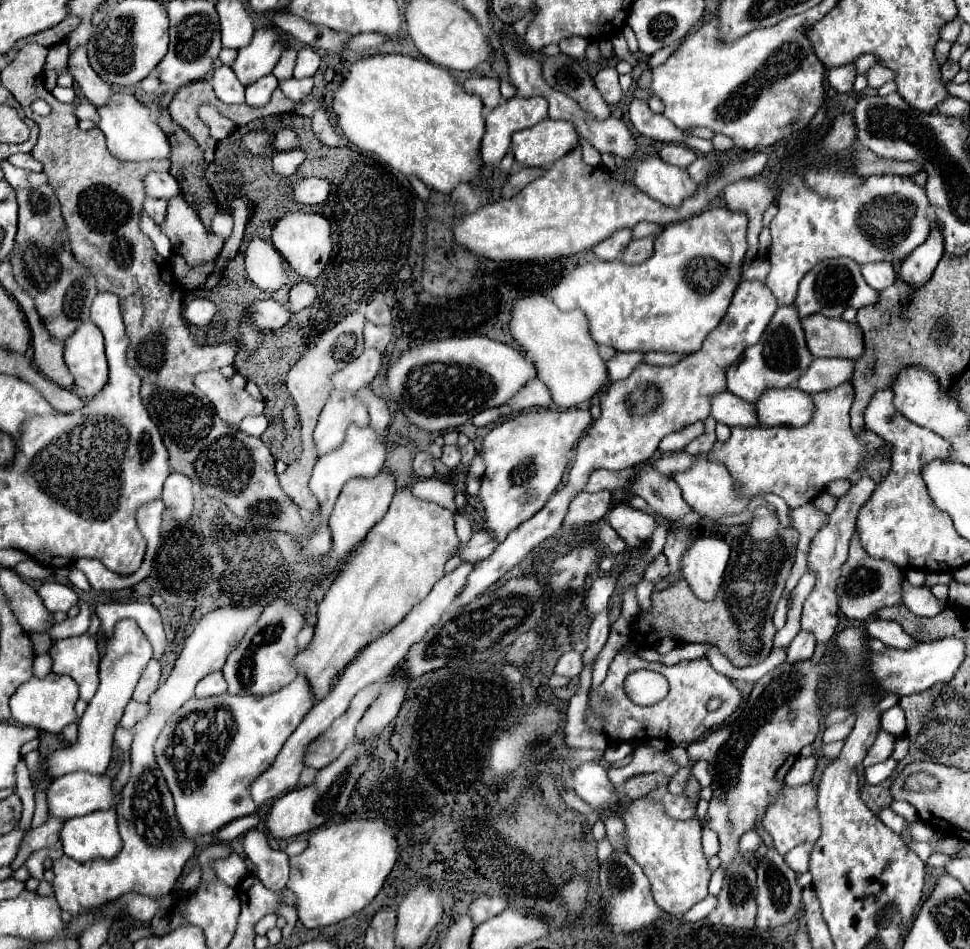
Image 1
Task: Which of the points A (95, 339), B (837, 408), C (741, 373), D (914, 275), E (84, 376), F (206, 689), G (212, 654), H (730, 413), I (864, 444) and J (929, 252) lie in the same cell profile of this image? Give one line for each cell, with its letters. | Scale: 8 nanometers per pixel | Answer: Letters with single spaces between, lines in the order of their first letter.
A E
B I
C
D J
F
G
H

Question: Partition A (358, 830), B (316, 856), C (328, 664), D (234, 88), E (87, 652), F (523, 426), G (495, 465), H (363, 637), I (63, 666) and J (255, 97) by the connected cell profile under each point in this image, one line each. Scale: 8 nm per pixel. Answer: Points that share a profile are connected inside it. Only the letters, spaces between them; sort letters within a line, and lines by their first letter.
A B
C H
D
E I
F G
J

